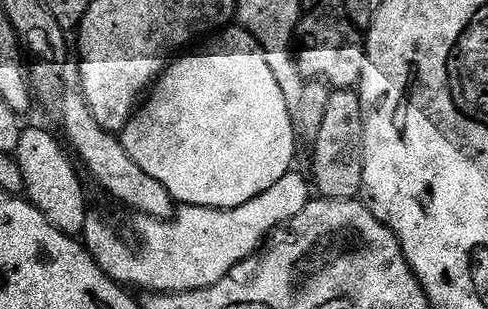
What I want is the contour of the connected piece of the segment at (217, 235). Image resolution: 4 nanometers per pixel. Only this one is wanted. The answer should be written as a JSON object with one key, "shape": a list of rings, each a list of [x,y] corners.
{"shape":[[[290,170],[284,174],[256,199],[232,209],[202,208],[199,205],[182,205],[177,208],[174,216],[169,219],[155,219],[145,215],[137,218],[134,229],[138,232],[135,241],[129,241],[118,234],[118,229],[106,217],[91,212],[86,219],[84,231],[80,234],[86,250],[96,259],[96,263],[112,280],[131,290],[147,293],[180,293],[182,291],[196,291],[200,287],[212,286],[218,283],[224,275],[230,273],[232,267],[239,265],[244,258],[248,258],[261,248],[266,237],[274,232],[284,222],[295,218],[312,199],[312,189],[309,180]]]}

